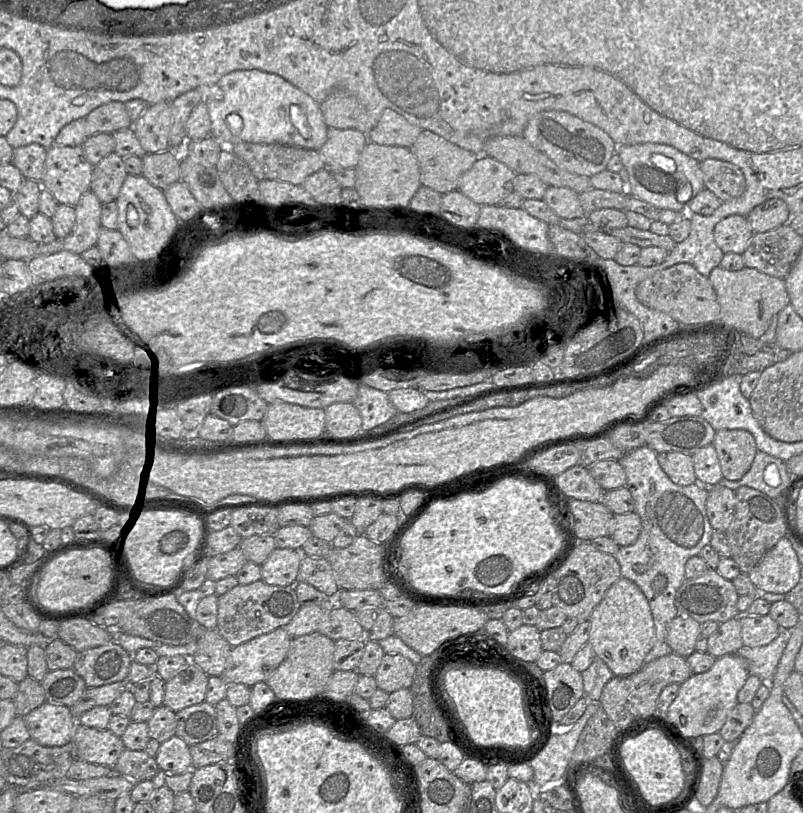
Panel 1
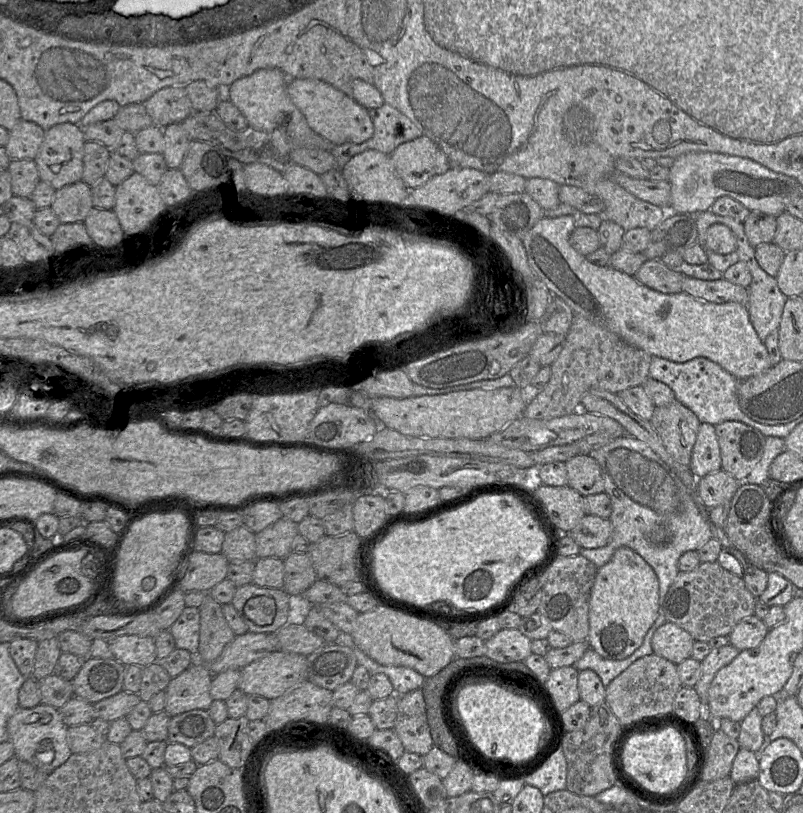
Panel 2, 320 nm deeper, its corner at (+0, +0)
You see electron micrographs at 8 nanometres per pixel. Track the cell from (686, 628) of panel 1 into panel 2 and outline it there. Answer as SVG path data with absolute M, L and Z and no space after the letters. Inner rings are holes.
M672 622L660 626L652 637L654 654L679 665L692 657L694 638L683 628Z

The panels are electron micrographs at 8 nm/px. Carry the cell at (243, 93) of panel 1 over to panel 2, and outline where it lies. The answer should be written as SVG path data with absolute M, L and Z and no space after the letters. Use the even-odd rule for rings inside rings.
M289 79L287 93L302 112L309 127L332 145L361 144L369 140L374 126L369 111L330 84L313 79Z

